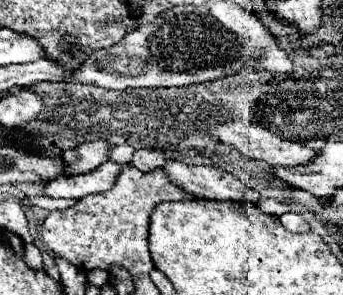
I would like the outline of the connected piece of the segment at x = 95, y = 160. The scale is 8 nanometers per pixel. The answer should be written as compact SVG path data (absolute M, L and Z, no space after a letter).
M99 137L95 141L87 141L87 143L79 143L75 149L63 151L63 161L69 165L67 175L79 175L79 173L89 173L95 167L99 167L101 163L105 163L109 159L113 145Z

